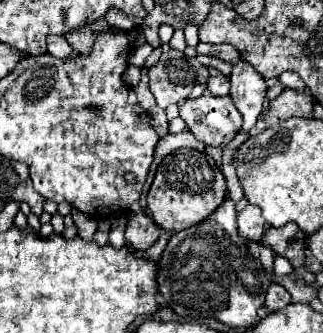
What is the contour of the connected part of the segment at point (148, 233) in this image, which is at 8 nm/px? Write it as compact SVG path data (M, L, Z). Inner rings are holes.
M132 212L132 216L128 218L126 240L132 244L134 250L146 252L154 242L158 242L160 234L162 230L144 212Z

